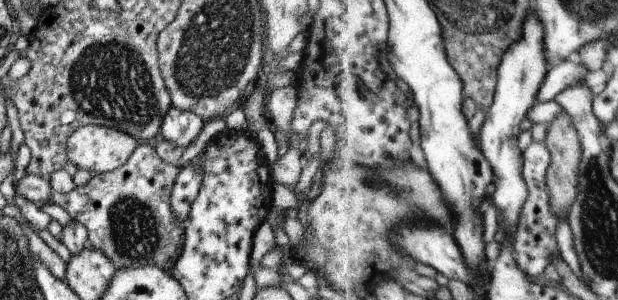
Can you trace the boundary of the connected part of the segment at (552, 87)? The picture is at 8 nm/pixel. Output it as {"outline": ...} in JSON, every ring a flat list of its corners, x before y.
{"outline":[[565,61,560,66,556,66,548,73,547,82,543,84,538,96,538,103,552,102,557,100,564,90,574,88,578,84,586,84,588,74,590,69,583,62,575,64]]}

